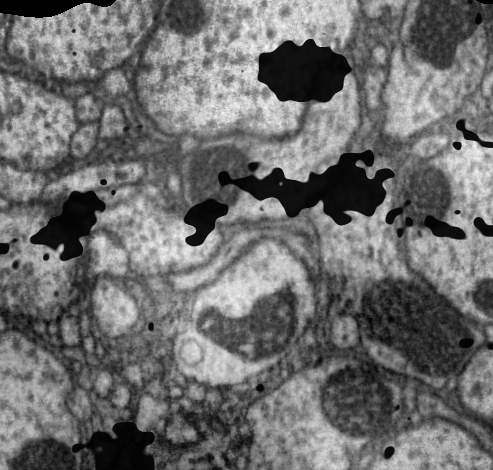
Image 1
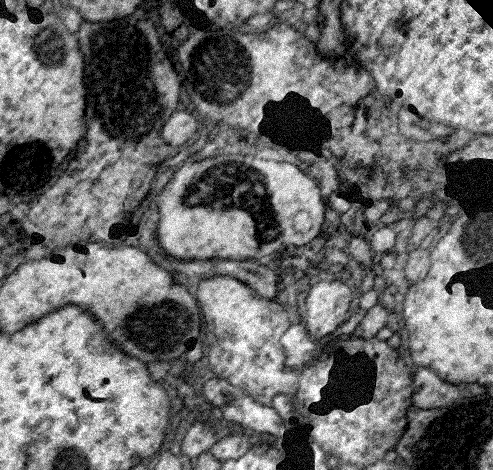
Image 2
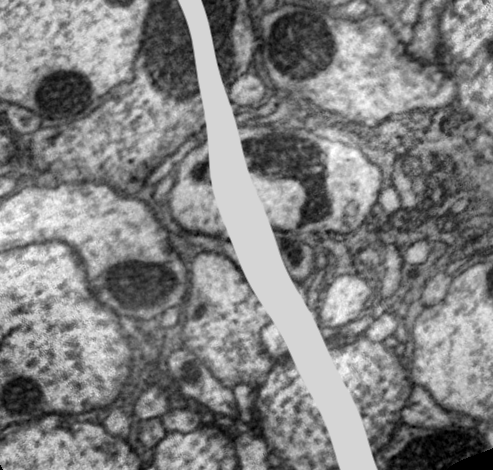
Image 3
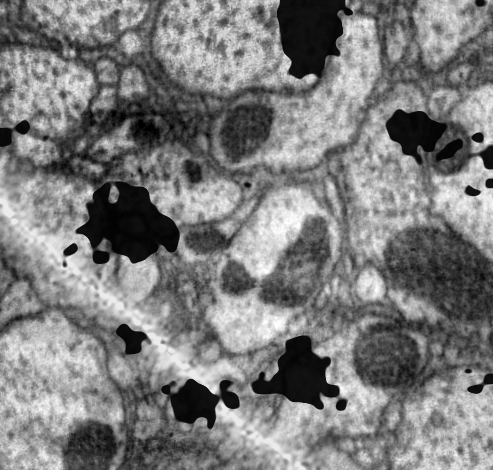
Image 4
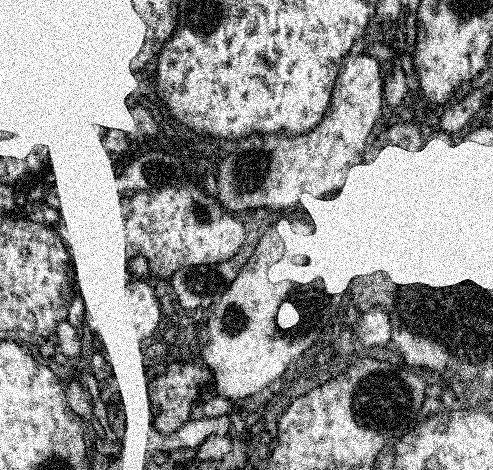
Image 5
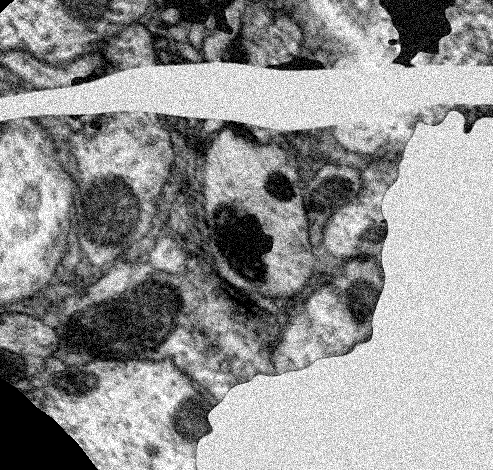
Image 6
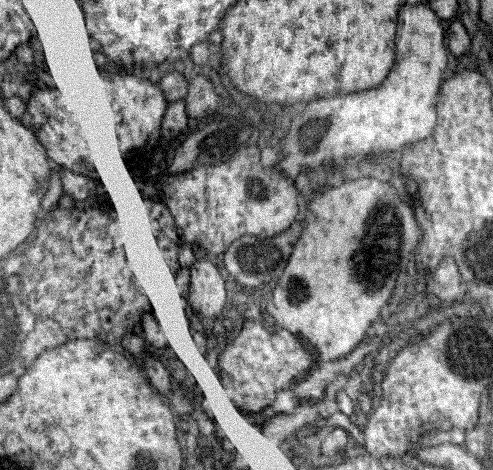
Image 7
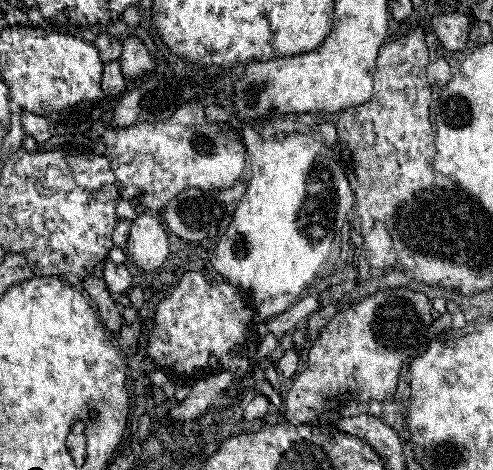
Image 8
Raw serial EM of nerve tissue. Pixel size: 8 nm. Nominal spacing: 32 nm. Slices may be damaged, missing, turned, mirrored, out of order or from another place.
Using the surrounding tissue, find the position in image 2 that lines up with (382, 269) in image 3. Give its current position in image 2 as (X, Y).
(354, 266)

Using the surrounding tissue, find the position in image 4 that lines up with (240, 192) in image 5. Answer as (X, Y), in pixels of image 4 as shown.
(237, 150)

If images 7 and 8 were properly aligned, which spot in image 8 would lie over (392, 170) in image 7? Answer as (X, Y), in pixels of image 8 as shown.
(328, 135)

